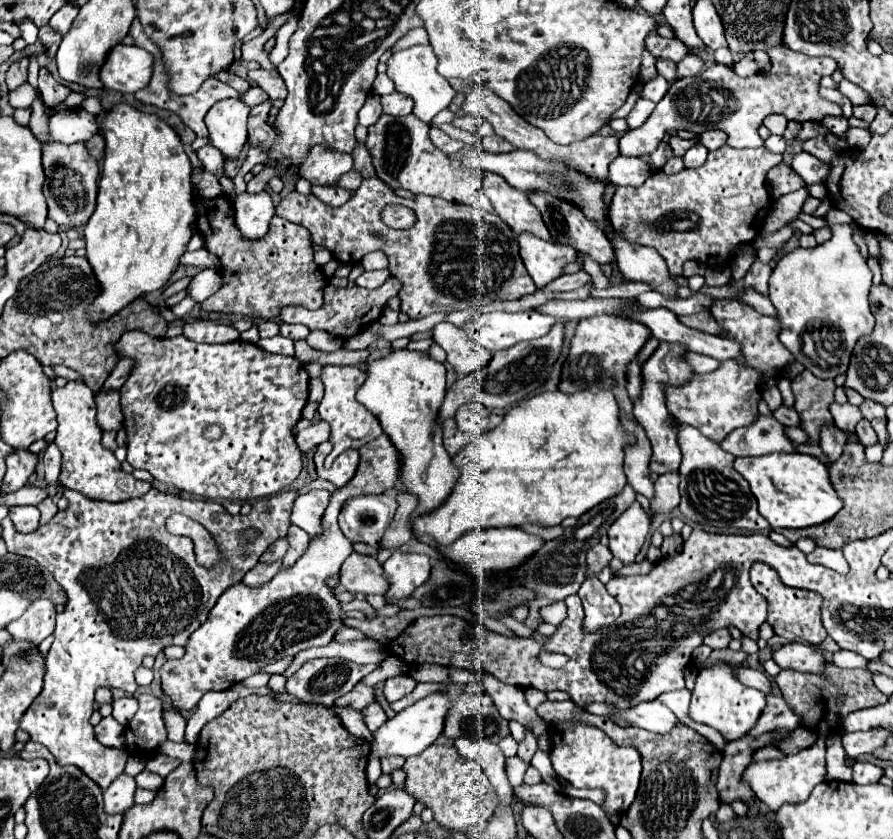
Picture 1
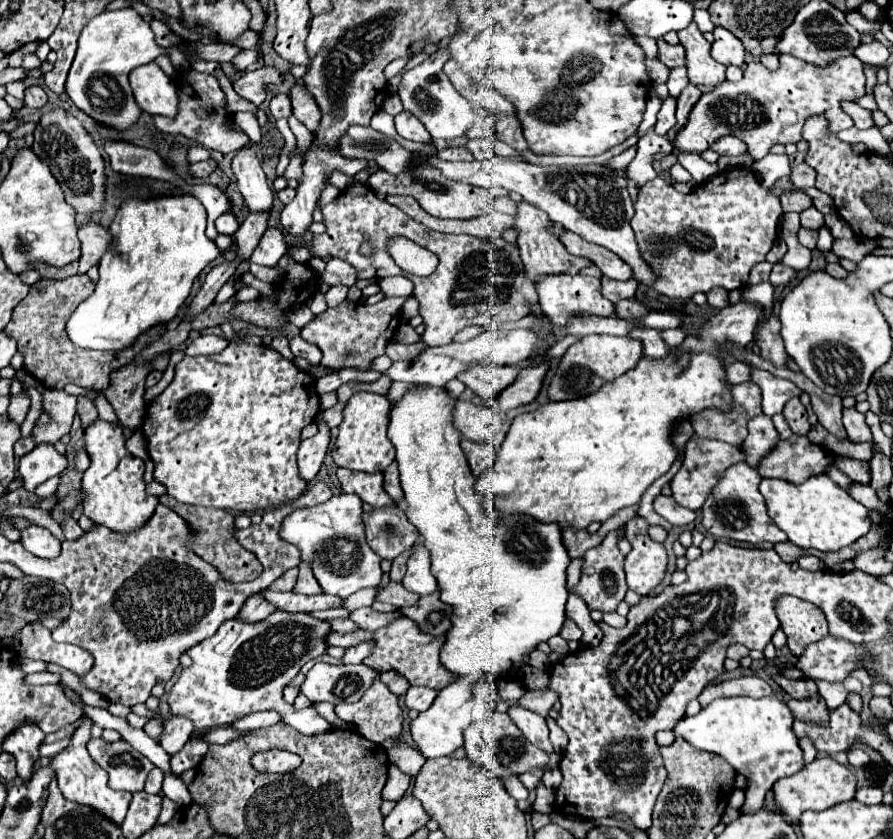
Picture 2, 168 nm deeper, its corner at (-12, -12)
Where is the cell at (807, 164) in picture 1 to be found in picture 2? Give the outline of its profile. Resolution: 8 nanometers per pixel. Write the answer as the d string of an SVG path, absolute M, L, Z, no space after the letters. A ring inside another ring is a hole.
M798 164L798 166L792 166L790 170L790 182L796 184L796 186L814 186L814 178L816 178L816 172L808 166L808 164Z

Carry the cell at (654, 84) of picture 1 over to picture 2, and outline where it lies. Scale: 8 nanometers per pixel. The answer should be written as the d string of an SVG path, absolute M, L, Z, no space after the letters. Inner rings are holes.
M686 66L682 68L672 68L670 70L670 78L668 78L668 88L670 88L670 96L678 98L680 92L688 86L688 74L686 74Z

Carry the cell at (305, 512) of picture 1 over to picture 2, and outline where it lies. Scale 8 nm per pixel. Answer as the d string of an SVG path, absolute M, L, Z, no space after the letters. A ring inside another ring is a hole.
M338 494L324 504L298 508L282 522L280 538L300 550L300 560L312 566L314 578L326 594L348 598L356 590L378 586L382 580L382 560L366 542L362 512L362 500L358 496Z

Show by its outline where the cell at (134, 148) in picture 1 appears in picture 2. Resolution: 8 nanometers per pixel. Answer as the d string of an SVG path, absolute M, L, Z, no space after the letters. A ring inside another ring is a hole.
M190 196L126 200L110 232L114 242L100 262L96 290L66 324L68 338L80 348L124 350L152 326L170 322L190 296L198 274L218 256L216 244L206 236L206 210Z

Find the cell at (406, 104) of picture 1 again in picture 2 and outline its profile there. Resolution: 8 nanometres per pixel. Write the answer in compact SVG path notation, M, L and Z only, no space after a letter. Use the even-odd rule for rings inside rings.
M400 112L400 114L394 118L394 122L396 122L396 132L398 132L402 138L412 140L412 142L420 142L420 144L428 144L428 142L430 142L428 130L424 128L424 124L422 124L416 116L412 116L412 114L408 114L408 112Z

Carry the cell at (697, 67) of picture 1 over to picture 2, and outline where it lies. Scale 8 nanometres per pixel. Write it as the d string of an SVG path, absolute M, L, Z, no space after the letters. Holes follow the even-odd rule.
M688 84L688 88L684 90L684 94L680 94L678 98L678 110L676 110L676 126L666 134L666 138L672 142L672 138L676 138L676 130L682 130L684 128L684 122L688 122L688 114L692 110L692 106L698 102L700 98L700 90L694 86L694 84Z

